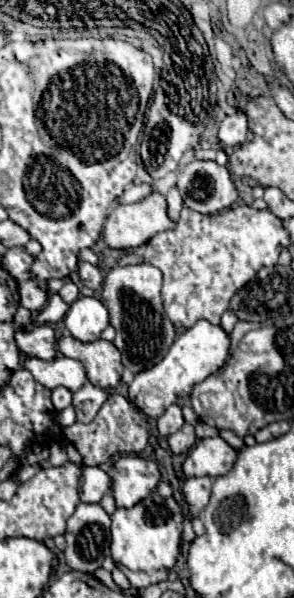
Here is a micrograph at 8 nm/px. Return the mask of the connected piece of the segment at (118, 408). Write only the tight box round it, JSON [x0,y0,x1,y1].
[66,394,148,466]

